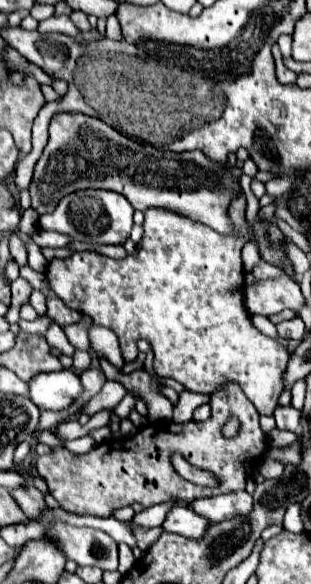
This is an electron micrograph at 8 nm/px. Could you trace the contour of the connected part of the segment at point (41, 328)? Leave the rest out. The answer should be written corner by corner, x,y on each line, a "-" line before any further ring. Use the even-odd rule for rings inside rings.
39,316
39,318
33,320
33,322
19,320
19,326
21,326
21,330
23,330
25,334
41,334
41,336
45,336
45,332
47,332
47,328
49,328
51,324
55,324
55,320
49,320
47,316

